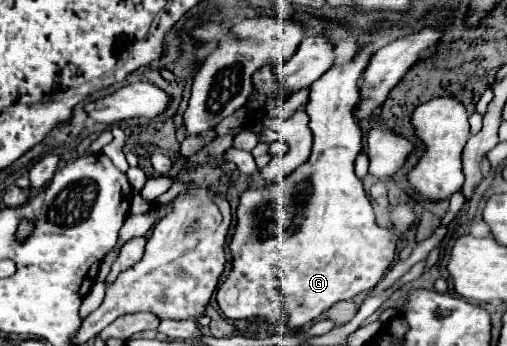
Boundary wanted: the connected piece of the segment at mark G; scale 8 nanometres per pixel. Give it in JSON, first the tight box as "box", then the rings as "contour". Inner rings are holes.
{"box":[216,46,396,328],"contour":[[[364,46],[350,58],[348,64],[332,66],[322,78],[312,84],[310,102],[306,104],[310,130],[314,134],[312,154],[306,164],[296,168],[290,176],[286,176],[286,180],[264,186],[264,194],[262,188],[258,188],[260,206],[256,204],[256,210],[250,212],[254,220],[246,220],[244,216],[246,226],[236,226],[228,244],[232,254],[232,270],[216,294],[220,310],[226,314],[226,318],[258,318],[264,322],[276,322],[280,314],[284,314],[290,328],[302,328],[304,324],[314,322],[336,302],[350,300],[356,294],[374,288],[384,270],[392,264],[396,244],[390,238],[390,232],[378,228],[372,204],[360,178],[354,172],[354,160],[362,152],[362,132],[358,124],[360,120],[358,116],[354,116],[354,108],[358,108],[360,104],[362,72],[366,70],[370,56],[372,50]]]}

